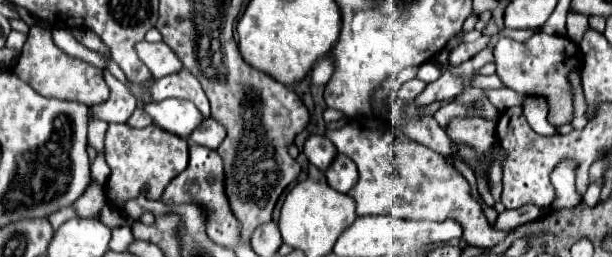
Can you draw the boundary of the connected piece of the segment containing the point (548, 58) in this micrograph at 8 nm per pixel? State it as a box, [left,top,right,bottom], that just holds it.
[494,34,582,124]

